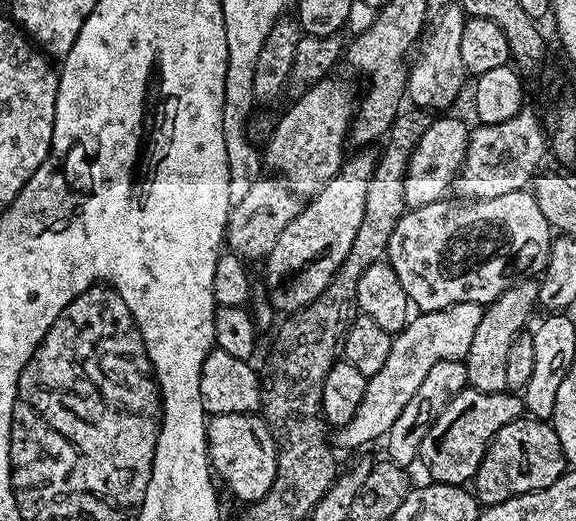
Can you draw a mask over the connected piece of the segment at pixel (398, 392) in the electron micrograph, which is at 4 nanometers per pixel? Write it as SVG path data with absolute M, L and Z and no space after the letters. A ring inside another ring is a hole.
M454 303L445 309L413 316L408 324L393 336L390 356L386 358L382 371L378 371L373 377L368 378L366 395L362 395L362 403L358 403L358 411L354 411L354 419L350 419L350 423L339 426L335 430L335 448L337 450L360 449L363 445L378 440L379 437L381 440L390 431L394 419L398 419L398 415L402 415L402 407L406 407L406 403L410 403L410 399L414 399L414 391L418 391L418 386L422 384L422 379L426 379L426 374L429 373L430 367L434 367L434 363L459 361L468 354L470 343L474 340L474 331L478 328L478 323L482 323L484 310L485 306L478 303Z

